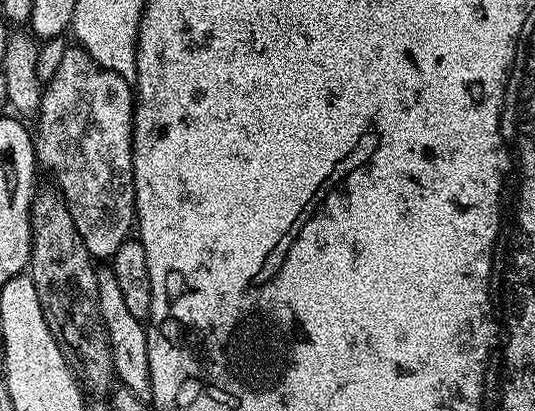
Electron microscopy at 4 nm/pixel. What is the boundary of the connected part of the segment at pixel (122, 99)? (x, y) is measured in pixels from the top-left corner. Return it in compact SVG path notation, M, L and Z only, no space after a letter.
M68 45L65 49L65 56L59 62L58 69L54 72L46 83L44 96L40 102L38 120L40 125L34 129L34 142L36 144L36 157L41 168L44 167L56 178L55 190L64 198L64 204L68 207L68 212L74 223L74 229L78 231L78 237L86 245L86 249L92 254L93 260L111 260L112 256L118 253L118 249L133 234L134 220L136 217L136 194L134 193L134 169L132 168L132 113L134 110L134 89L129 80L122 76L107 71L104 67L99 67L95 61L84 52L84 48L79 45Z

